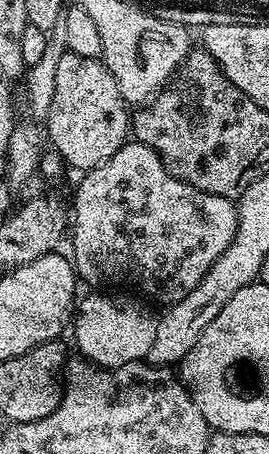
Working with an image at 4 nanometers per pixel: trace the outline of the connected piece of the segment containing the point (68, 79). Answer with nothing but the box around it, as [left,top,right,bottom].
[44,51,131,169]

